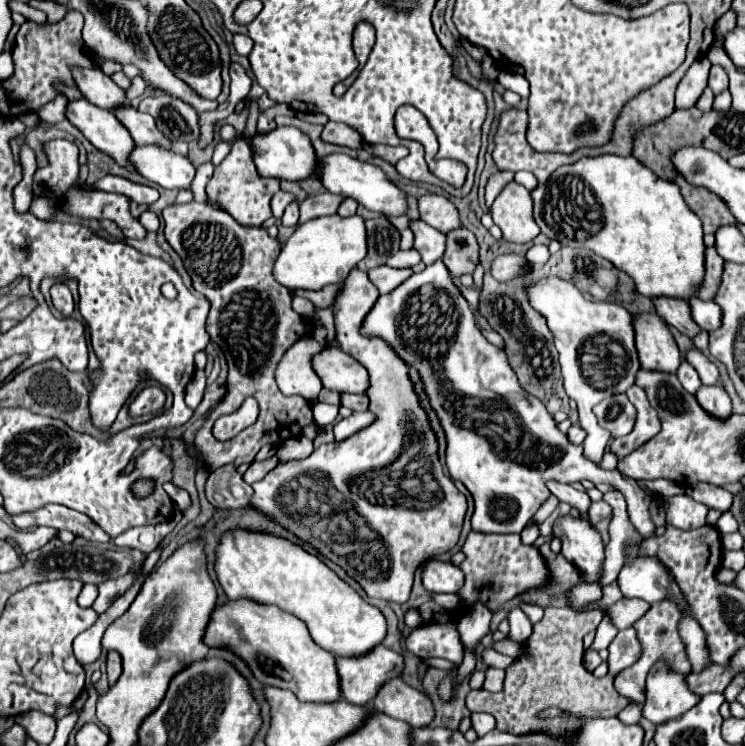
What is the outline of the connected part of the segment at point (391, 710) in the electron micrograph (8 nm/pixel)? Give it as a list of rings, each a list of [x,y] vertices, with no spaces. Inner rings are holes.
[[[394,678],[394,682],[386,682],[380,688],[380,694],[372,700],[372,708],[390,718],[408,722],[414,728],[428,726],[434,720],[432,700],[400,678]]]

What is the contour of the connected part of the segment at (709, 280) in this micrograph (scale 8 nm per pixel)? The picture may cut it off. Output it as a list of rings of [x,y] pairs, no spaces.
[[[706,248],[706,280],[700,290],[700,300],[714,300],[724,272],[724,260],[714,248]]]

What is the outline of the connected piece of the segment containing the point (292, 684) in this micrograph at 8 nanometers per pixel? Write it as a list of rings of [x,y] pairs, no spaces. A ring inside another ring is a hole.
[[[236,600],[226,606],[216,606],[204,642],[206,646],[226,646],[240,654],[260,682],[292,690],[300,702],[342,700],[336,658],[312,640],[308,626],[300,618],[278,610],[276,606],[256,604],[252,600]]]

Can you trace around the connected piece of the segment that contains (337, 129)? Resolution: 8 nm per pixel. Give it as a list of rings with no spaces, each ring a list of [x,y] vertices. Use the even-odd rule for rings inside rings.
[[[328,122],[328,130],[322,132],[322,138],[332,144],[346,146],[346,148],[362,146],[362,138],[358,138],[358,132],[346,124],[340,124],[340,122]]]

